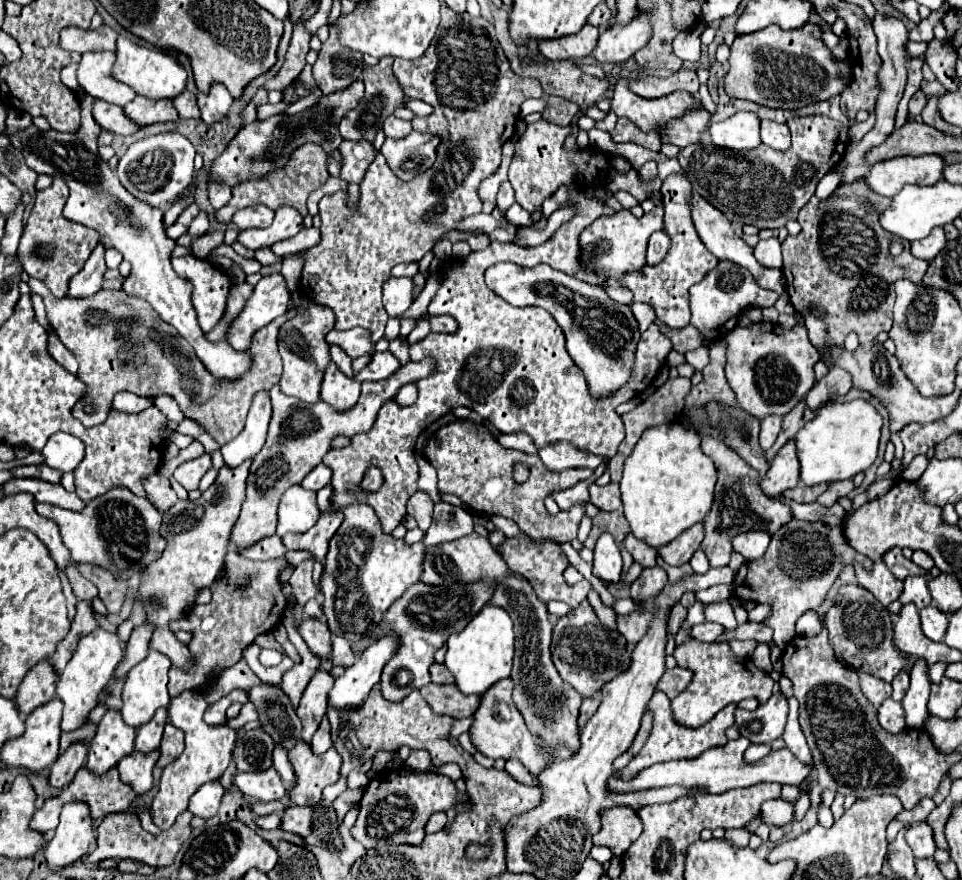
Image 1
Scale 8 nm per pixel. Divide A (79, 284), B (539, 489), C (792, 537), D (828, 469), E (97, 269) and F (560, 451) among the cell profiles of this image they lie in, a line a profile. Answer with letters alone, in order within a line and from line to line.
A E
B
C
D
F

